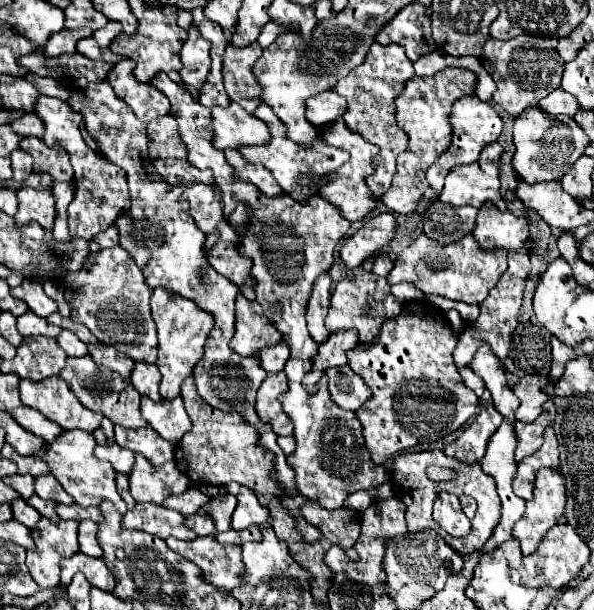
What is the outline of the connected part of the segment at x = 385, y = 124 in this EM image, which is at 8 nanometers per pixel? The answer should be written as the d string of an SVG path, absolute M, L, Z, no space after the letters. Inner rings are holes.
M373 43L365 61L355 67L347 77L339 79L333 87L347 101L347 109L343 113L343 121L351 131L357 131L369 143L379 147L379 153L373 157L373 175L365 179L371 195L379 199L391 185L391 177L395 175L395 159L407 147L407 135L395 123L395 97L401 93L407 79L413 77L413 63L407 59L401 45L379 45Z

